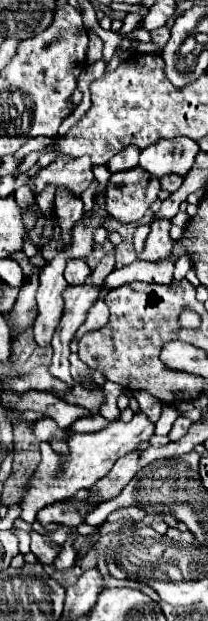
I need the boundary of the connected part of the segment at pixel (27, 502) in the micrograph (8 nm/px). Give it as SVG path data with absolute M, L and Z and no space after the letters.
M144 411L134 413L132 421L128 421L128 423L112 421L96 433L74 433L68 441L70 461L64 467L58 467L58 455L54 453L54 449L48 443L42 443L40 445L42 461L30 481L28 493L20 501L20 505L22 505L20 517L26 523L34 523L34 515L42 507L52 505L56 501L64 501L64 499L72 497L78 489L92 487L100 477L104 477L112 469L112 465L114 465L114 461L118 461L118 457L124 457L126 453L136 451L140 441L148 441L152 435L154 435L154 423L148 419L148 415Z

